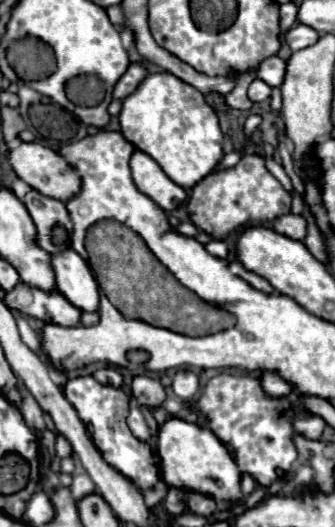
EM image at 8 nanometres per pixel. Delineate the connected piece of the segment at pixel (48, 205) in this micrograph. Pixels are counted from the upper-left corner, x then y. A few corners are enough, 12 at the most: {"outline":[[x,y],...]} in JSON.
{"outline":[[30,191],[24,205],[38,229],[38,245],[52,243],[52,229],[72,235],[66,203]]}

